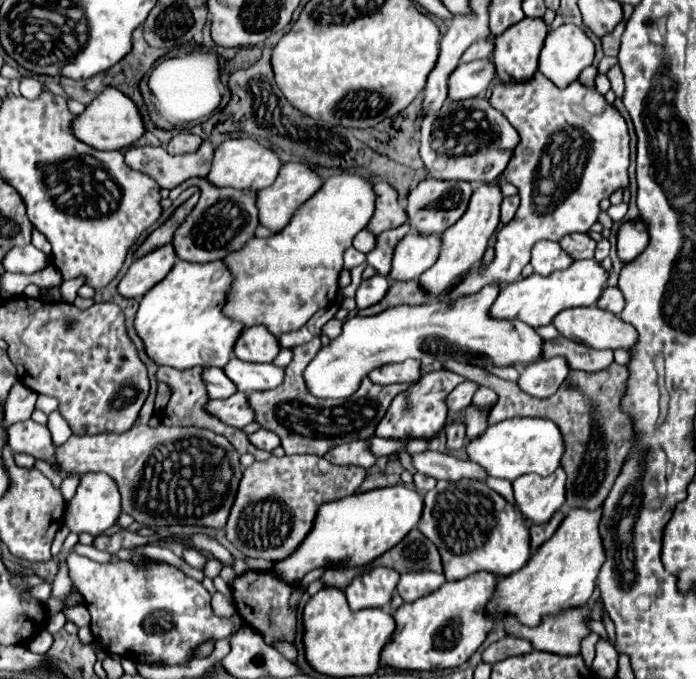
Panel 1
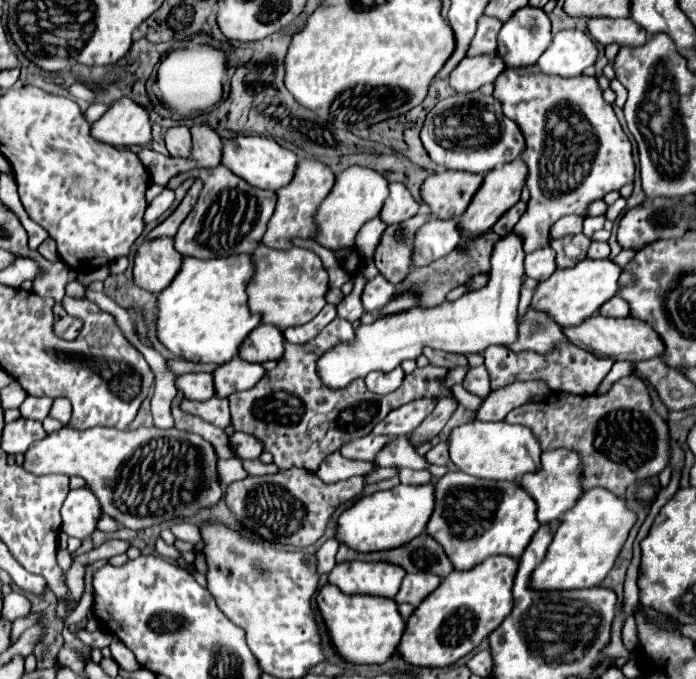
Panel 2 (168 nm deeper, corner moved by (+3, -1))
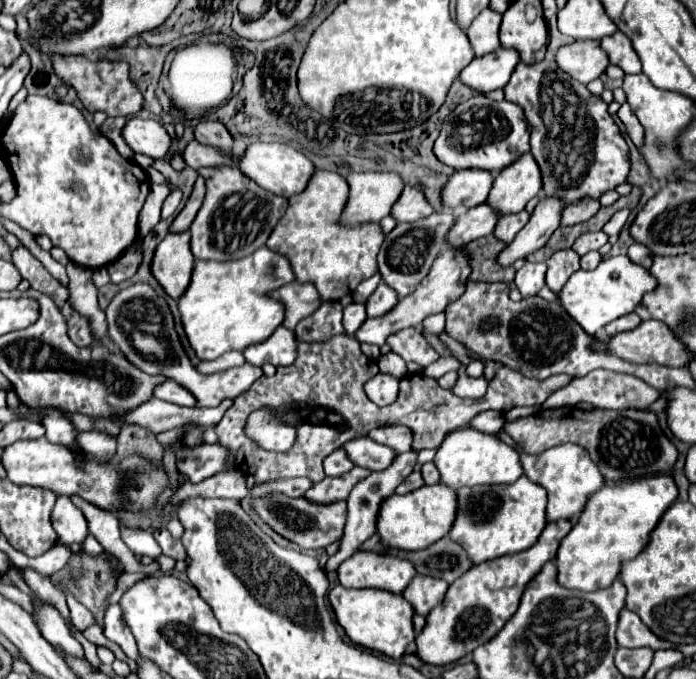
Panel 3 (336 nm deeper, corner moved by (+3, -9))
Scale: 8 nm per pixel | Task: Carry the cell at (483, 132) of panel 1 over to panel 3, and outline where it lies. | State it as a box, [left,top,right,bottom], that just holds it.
[435,94,529,172]

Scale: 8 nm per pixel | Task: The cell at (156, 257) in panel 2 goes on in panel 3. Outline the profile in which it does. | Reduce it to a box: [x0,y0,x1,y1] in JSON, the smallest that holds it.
[153,232,195,298]

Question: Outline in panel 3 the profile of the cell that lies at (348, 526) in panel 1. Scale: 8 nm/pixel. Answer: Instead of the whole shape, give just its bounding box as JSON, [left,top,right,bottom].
[377,484,457,550]

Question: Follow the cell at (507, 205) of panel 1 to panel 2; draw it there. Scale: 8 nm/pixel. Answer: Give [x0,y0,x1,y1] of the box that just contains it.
[493,202,525,236]

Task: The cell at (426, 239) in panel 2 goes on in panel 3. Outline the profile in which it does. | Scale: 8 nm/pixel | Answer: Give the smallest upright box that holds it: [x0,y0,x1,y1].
[447,202,499,248]

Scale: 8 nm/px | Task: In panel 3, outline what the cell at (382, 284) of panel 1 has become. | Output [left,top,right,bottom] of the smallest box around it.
[367,282,399,318]

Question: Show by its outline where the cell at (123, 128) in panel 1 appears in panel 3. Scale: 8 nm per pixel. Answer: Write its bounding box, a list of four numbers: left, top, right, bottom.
[123,118,173,158]

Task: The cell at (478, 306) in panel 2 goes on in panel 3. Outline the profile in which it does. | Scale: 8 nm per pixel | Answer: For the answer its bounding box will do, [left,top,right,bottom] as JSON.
[499,196,565,266]

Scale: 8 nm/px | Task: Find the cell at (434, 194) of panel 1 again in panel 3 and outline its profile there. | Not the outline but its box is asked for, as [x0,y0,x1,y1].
[443,168,493,208]

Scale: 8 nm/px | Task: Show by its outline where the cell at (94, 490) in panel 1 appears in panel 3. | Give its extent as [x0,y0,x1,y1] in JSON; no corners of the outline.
[51,496,87,544]

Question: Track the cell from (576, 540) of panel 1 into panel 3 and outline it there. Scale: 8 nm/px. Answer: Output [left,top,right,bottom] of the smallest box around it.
[555,474,679,592]

